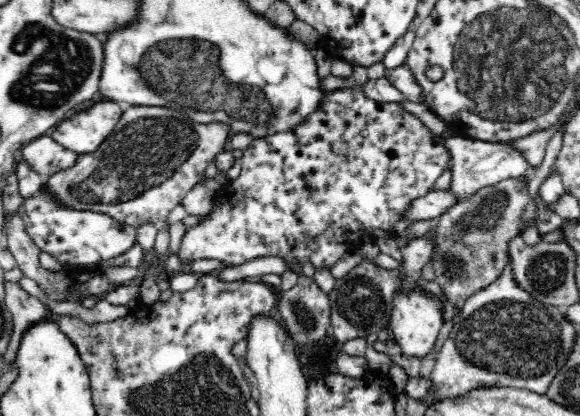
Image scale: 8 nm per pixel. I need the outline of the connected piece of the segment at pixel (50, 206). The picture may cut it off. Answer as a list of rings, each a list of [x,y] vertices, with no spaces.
[[[44,184],[37,193],[23,200],[17,214],[23,219],[26,233],[31,235],[34,245],[41,252],[51,254],[68,270],[89,265],[100,268],[105,262],[127,253],[137,242],[135,228],[104,213],[67,209],[44,189]]]

